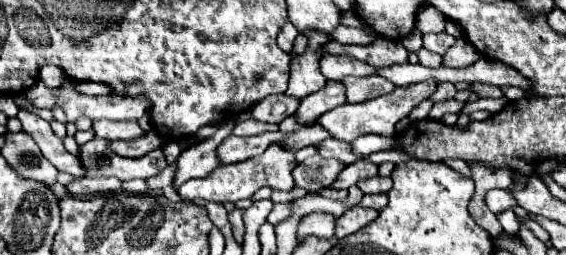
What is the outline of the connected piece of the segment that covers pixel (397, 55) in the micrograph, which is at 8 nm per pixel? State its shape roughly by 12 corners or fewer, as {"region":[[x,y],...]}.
{"region":[[379,37],[375,43],[341,45],[331,39],[321,47],[351,55],[377,69],[409,61],[401,41]]}

